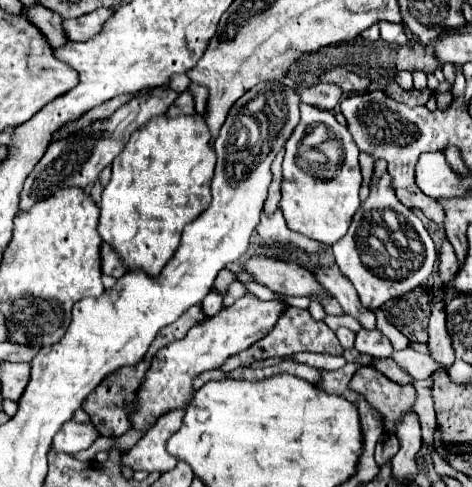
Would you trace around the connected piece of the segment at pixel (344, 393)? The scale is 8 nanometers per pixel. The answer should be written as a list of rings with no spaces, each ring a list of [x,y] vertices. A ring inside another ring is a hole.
[[[346,364],[340,370],[328,372],[328,370],[320,370],[322,374],[322,382],[318,382],[318,390],[326,392],[326,394],[338,394],[342,398],[346,398],[348,402],[354,404],[354,392],[348,390],[348,382],[352,378],[352,374],[358,370],[358,364]]]

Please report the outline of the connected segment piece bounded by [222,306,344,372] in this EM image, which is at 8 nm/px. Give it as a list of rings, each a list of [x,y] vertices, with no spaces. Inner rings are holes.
[[[286,308],[286,312],[278,318],[276,326],[270,330],[270,334],[266,334],[266,338],[258,340],[250,350],[244,350],[242,354],[232,356],[230,360],[226,360],[226,364],[222,366],[224,372],[232,372],[238,366],[250,364],[252,360],[262,360],[262,358],[274,358],[274,356],[290,356],[296,352],[316,352],[316,354],[332,354],[332,356],[342,356],[344,348],[340,346],[334,330],[330,330],[324,322],[314,320],[308,310],[300,310],[300,308]]]

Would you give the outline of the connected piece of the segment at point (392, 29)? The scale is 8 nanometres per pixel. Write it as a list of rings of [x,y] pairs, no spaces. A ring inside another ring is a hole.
[[[378,22],[380,26],[380,32],[382,32],[382,38],[390,44],[398,44],[398,46],[406,46],[408,44],[408,38],[402,30],[402,24],[390,24],[390,22]]]

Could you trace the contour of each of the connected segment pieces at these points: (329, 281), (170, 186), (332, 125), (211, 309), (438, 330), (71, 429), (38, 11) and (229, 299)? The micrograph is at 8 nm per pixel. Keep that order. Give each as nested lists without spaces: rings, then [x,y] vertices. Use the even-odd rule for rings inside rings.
[[[336,264],[330,268],[324,268],[324,270],[316,270],[316,278],[340,302],[344,312],[348,316],[354,316],[362,324],[362,328],[376,328],[374,312],[366,310],[362,306],[362,302],[358,302],[358,294],[354,290],[354,286],[350,284],[350,280],[346,276],[342,276],[342,272],[338,270]]]
[[[176,116],[154,118],[144,128],[136,130],[112,162],[112,178],[102,192],[98,234],[112,250],[122,258],[128,270],[142,270],[148,276],[158,276],[168,264],[180,244],[180,236],[186,224],[196,220],[210,204],[210,180],[214,174],[216,154],[210,146],[210,132],[202,116]]]
[[[302,104],[300,114],[302,114],[302,120],[284,146],[286,148],[284,164],[282,164],[284,180],[282,180],[282,200],[278,208],[282,210],[290,230],[300,232],[322,244],[334,244],[346,234],[346,230],[350,228],[352,216],[360,206],[358,192],[362,184],[362,174],[358,168],[358,146],[352,142],[350,132],[336,122],[332,112]],[[334,146],[340,152],[338,160],[330,158],[332,156],[330,152]],[[320,152],[324,154],[322,158],[310,156]],[[326,168],[332,174],[326,176],[324,174]]]
[[[212,290],[204,300],[202,300],[202,310],[206,314],[206,318],[210,318],[212,314],[218,314],[222,310],[222,296],[216,294],[216,290]]]
[[[444,302],[434,304],[432,316],[428,322],[428,350],[430,356],[442,364],[442,366],[452,366],[454,364],[454,350],[452,350],[452,340],[446,332],[446,314],[444,314]]]
[[[72,420],[66,422],[62,430],[58,430],[52,442],[52,450],[64,454],[76,454],[80,450],[86,450],[96,438],[98,438],[98,430],[92,424],[78,424]]]
[[[44,6],[26,8],[26,16],[42,30],[42,34],[50,40],[52,46],[64,46],[66,34],[62,34],[62,16],[54,14],[54,10],[46,10]]]
[[[242,282],[230,284],[230,288],[228,288],[228,292],[226,292],[226,298],[224,298],[224,306],[230,306],[234,300],[242,298],[242,294],[250,294],[248,288],[246,288]]]

